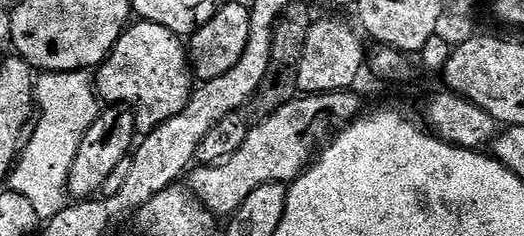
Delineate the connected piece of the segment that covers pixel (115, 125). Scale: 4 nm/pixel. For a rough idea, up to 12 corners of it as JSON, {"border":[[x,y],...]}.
{"border":[[100,110],[73,157],[67,193],[98,196],[137,143],[134,110]]}

